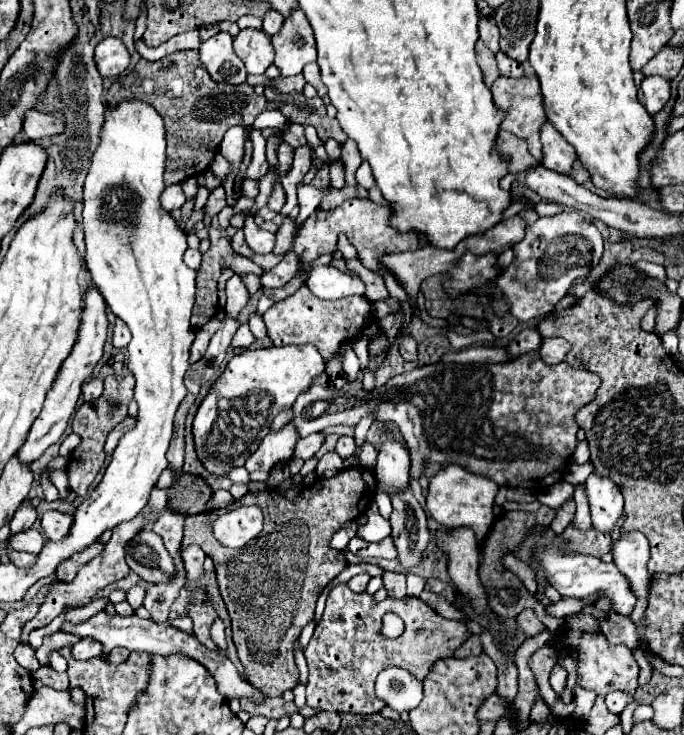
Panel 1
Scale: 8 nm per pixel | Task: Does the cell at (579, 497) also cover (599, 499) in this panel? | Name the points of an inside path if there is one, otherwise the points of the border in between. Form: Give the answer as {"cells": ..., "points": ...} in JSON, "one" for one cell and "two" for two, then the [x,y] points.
{"cells":"two","points":[[586,493],[589,501],[590,515],[592,518],[593,528]]}

